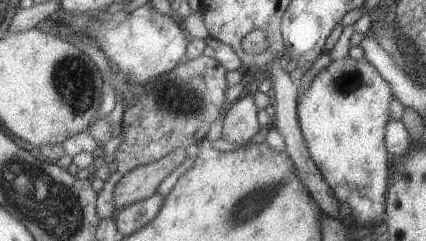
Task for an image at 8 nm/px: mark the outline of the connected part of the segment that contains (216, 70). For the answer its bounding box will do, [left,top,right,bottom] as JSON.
[96,55,228,220]

